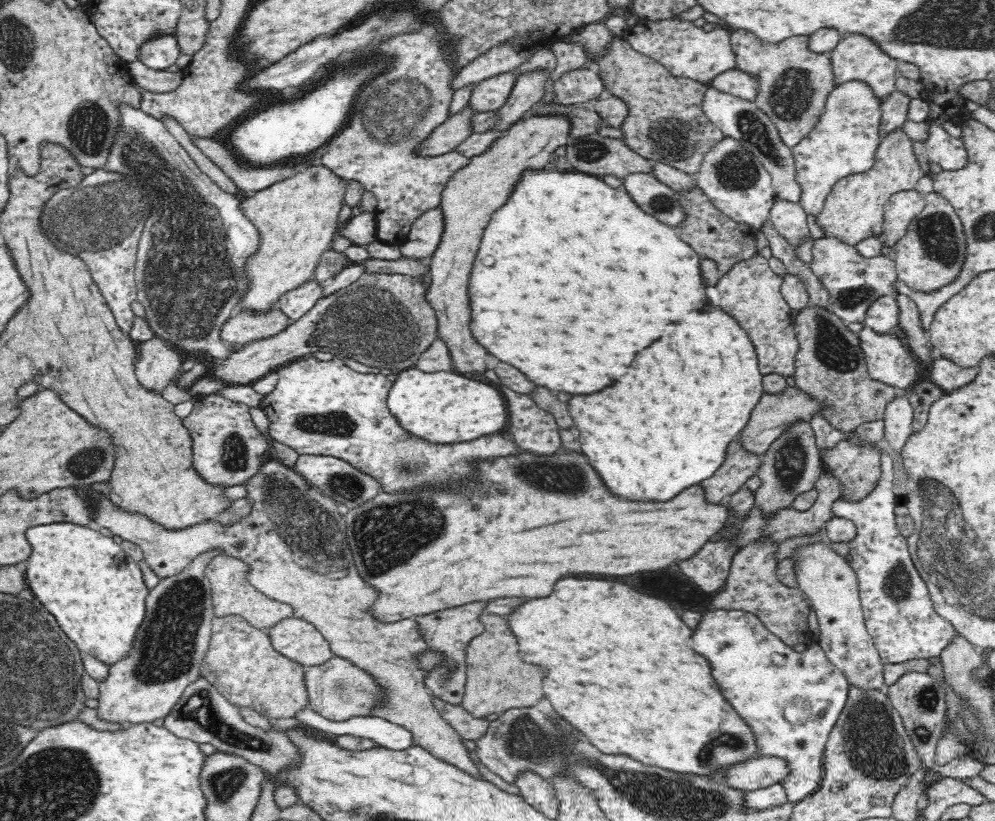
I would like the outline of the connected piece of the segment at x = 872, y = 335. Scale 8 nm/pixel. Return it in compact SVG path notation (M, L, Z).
M863 325L858 332L868 373L899 391L907 391L918 380L919 361L904 339L894 333L880 333Z

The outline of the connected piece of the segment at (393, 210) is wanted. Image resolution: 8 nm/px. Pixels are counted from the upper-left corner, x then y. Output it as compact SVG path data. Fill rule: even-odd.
M426 24L422 30L408 34L408 36L396 36L380 46L382 54L392 56L394 64L388 73L378 76L366 84L366 88L354 98L350 122L348 127L326 146L323 147L322 164L329 168L336 176L342 179L356 179L364 190L376 195L377 206L376 237L378 240L390 244L400 244L407 239L411 224L419 217L439 208L440 195L447 180L464 165L469 159L457 152L448 152L440 156L428 156L422 158L415 154L415 148L430 136L430 132L446 119L448 104L454 90L449 89L449 82L455 74L448 66L448 54L442 54L441 40L438 40L438 32L432 28L432 24Z

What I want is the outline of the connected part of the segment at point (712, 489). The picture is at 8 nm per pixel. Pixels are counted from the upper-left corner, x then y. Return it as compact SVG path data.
M732 441L724 449L723 463L713 472L713 476L700 481L704 491L704 501L720 504L729 496L745 487L746 480L754 476L760 464L760 455L748 454L737 442Z

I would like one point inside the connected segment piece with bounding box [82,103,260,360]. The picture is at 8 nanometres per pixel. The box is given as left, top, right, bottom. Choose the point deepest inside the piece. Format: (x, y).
(189, 275)

